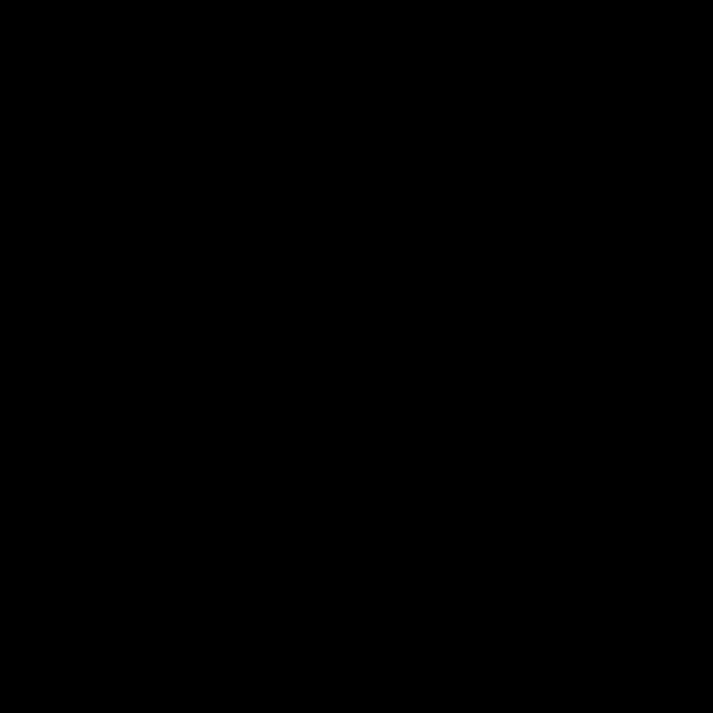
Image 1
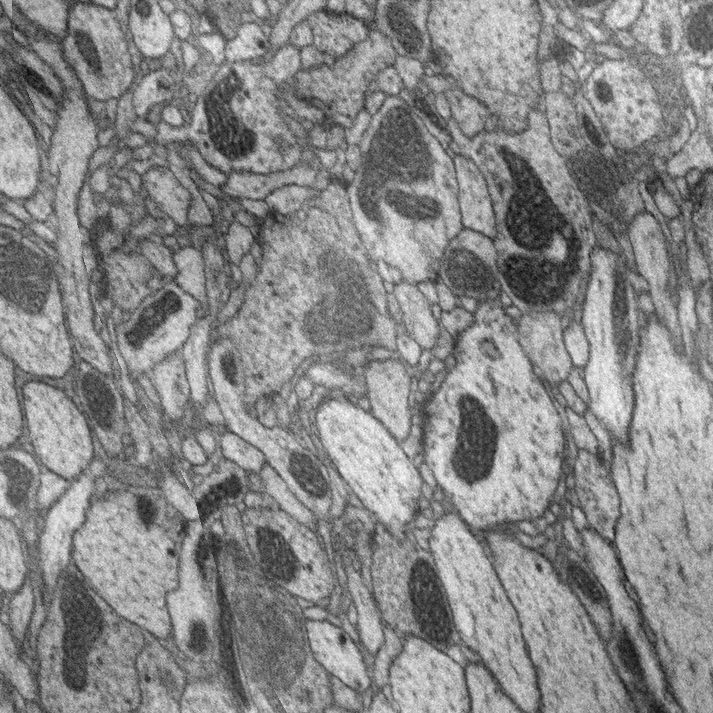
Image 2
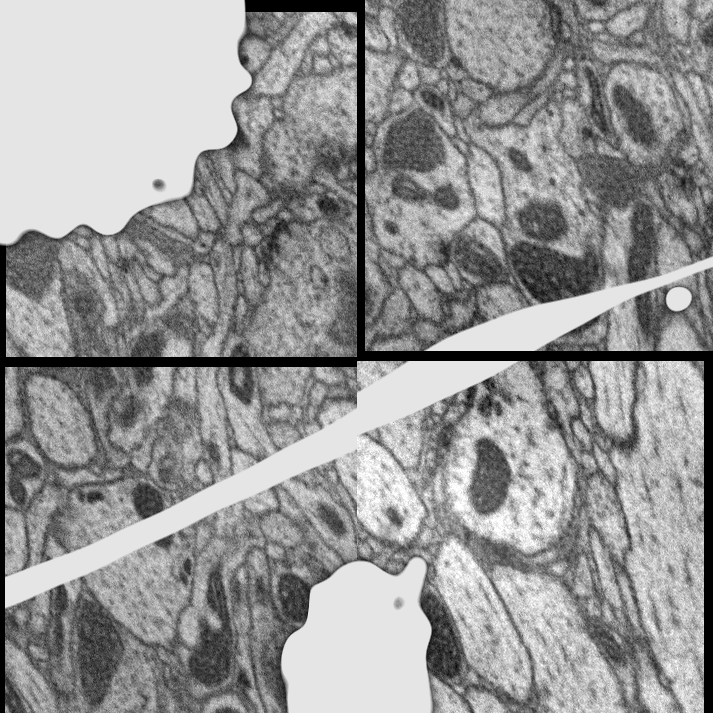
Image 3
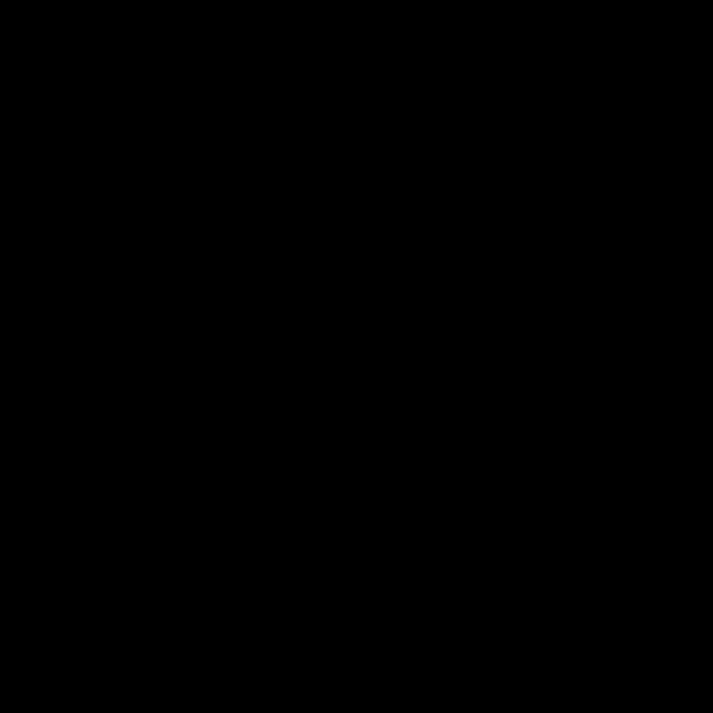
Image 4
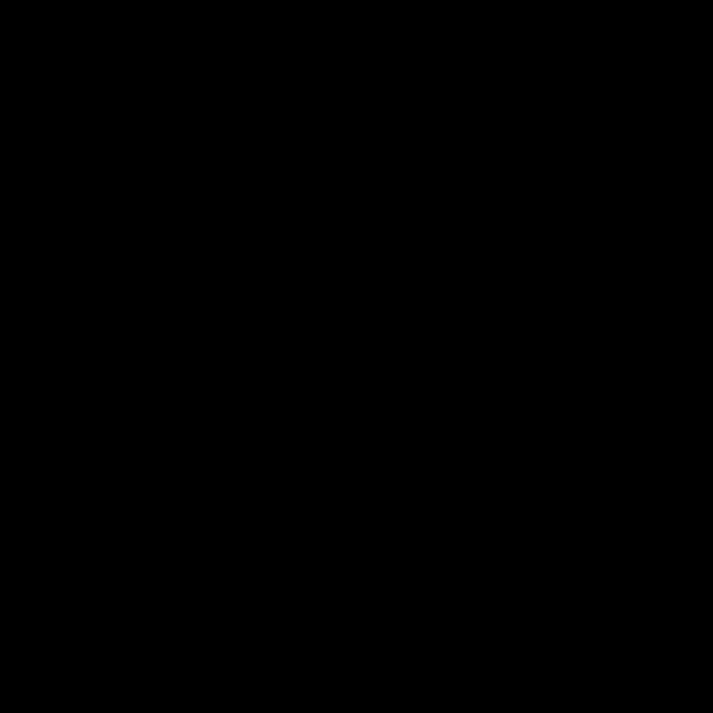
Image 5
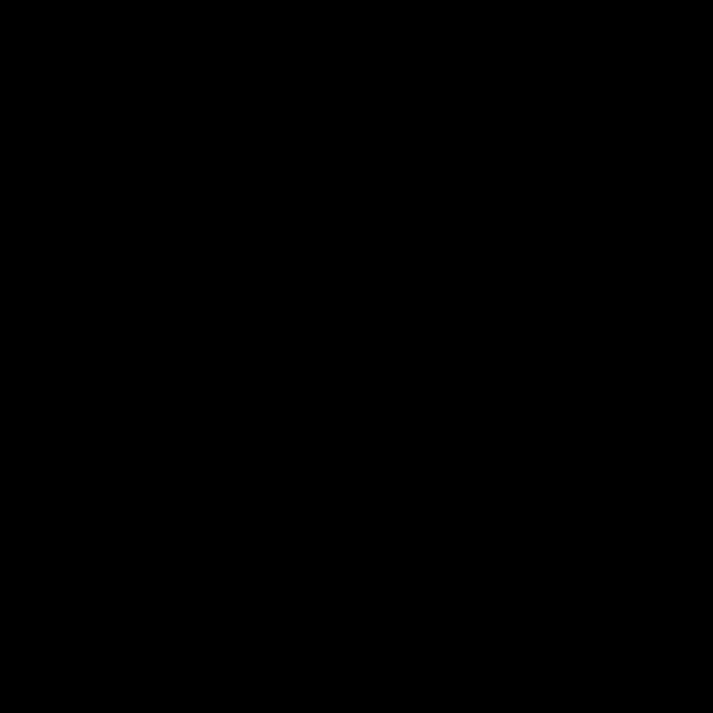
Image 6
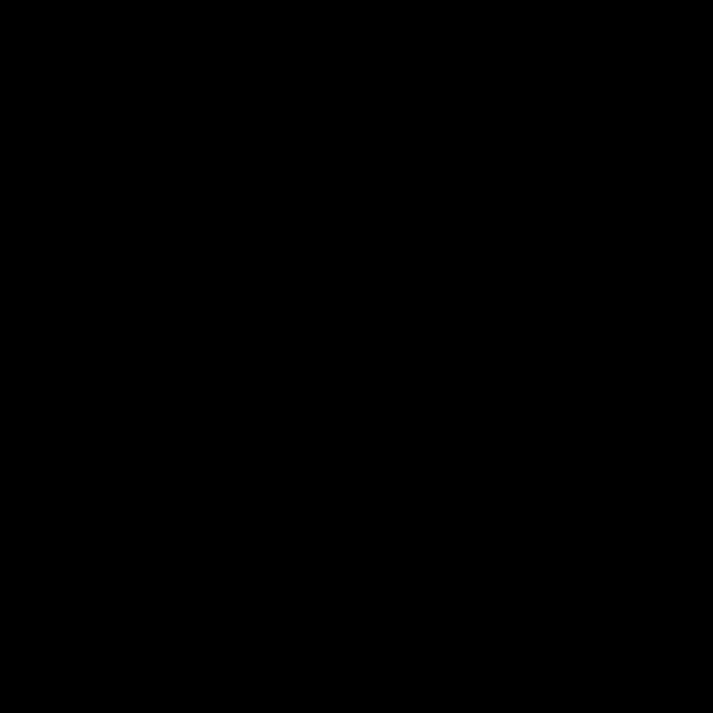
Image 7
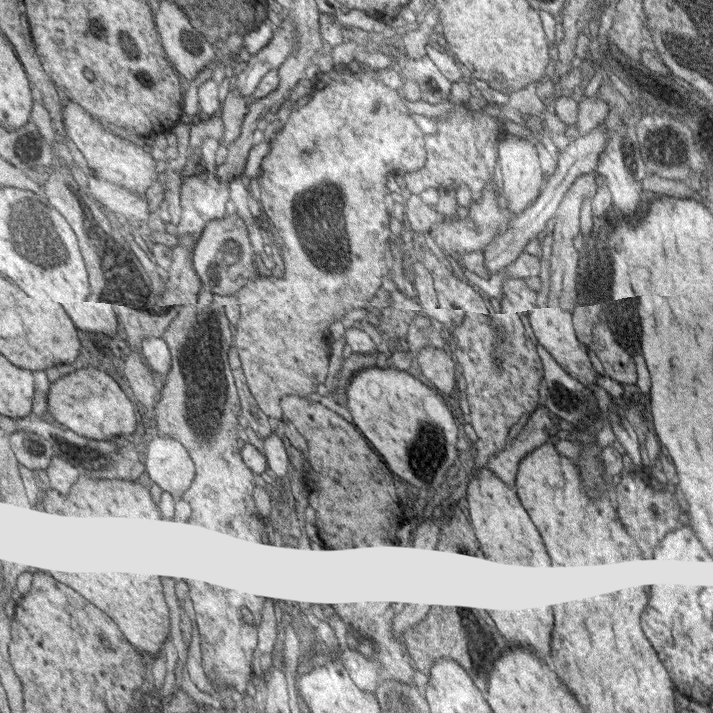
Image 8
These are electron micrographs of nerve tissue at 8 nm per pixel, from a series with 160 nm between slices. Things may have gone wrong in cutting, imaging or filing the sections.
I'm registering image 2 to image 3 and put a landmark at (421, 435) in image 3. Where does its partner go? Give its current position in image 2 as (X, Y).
(419, 402)

